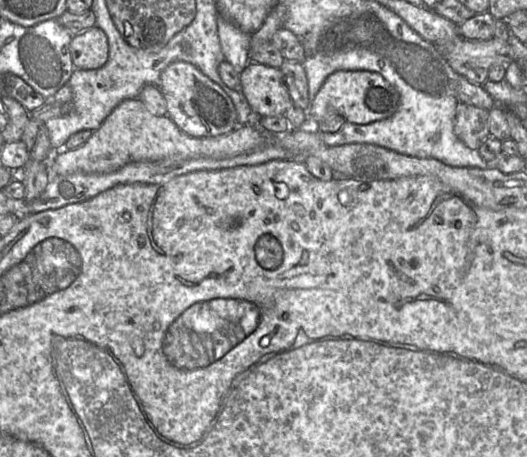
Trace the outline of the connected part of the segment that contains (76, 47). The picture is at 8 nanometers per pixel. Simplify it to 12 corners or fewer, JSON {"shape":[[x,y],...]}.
{"shape":[[97,25],[73,35],[76,69],[108,60],[108,39]]}

